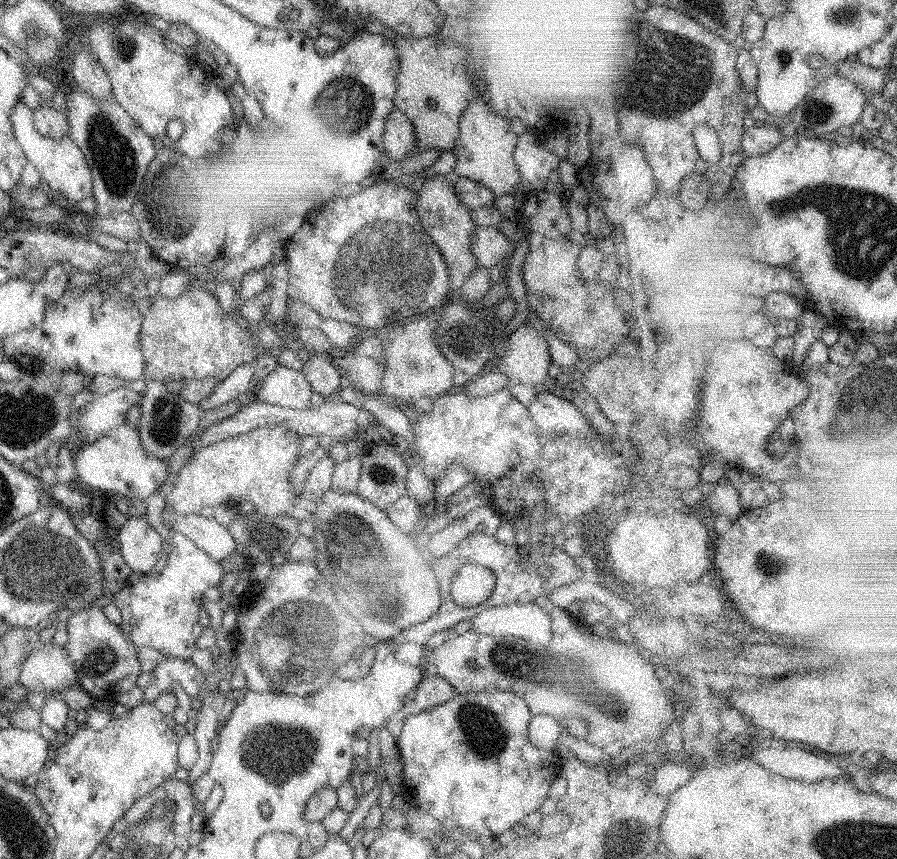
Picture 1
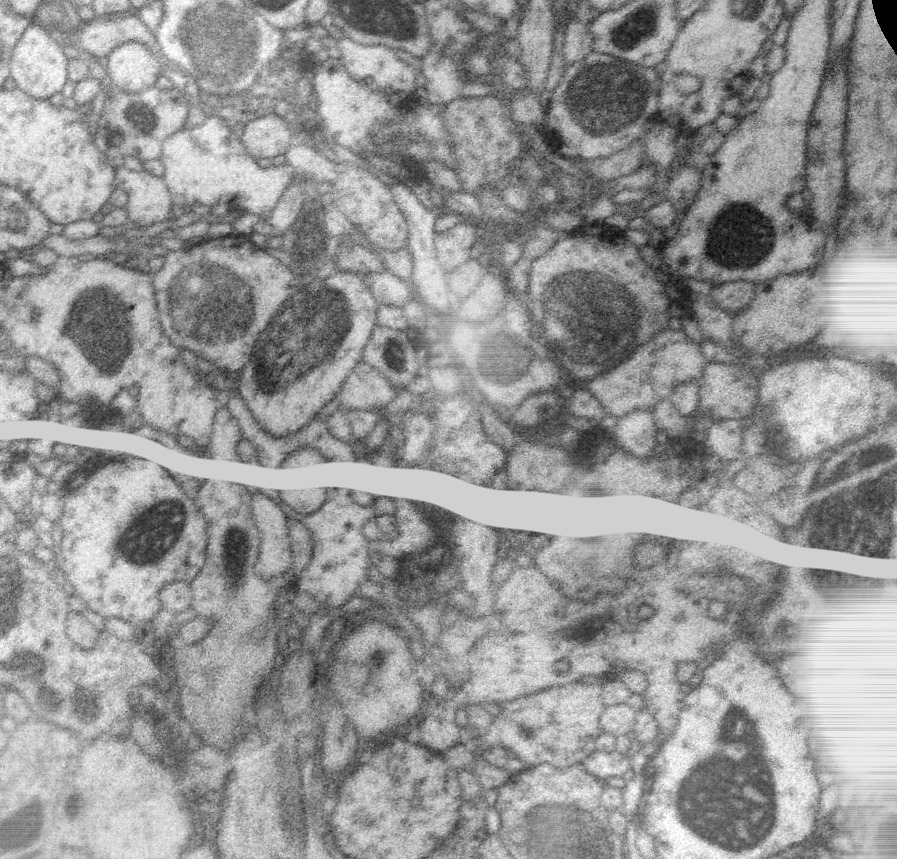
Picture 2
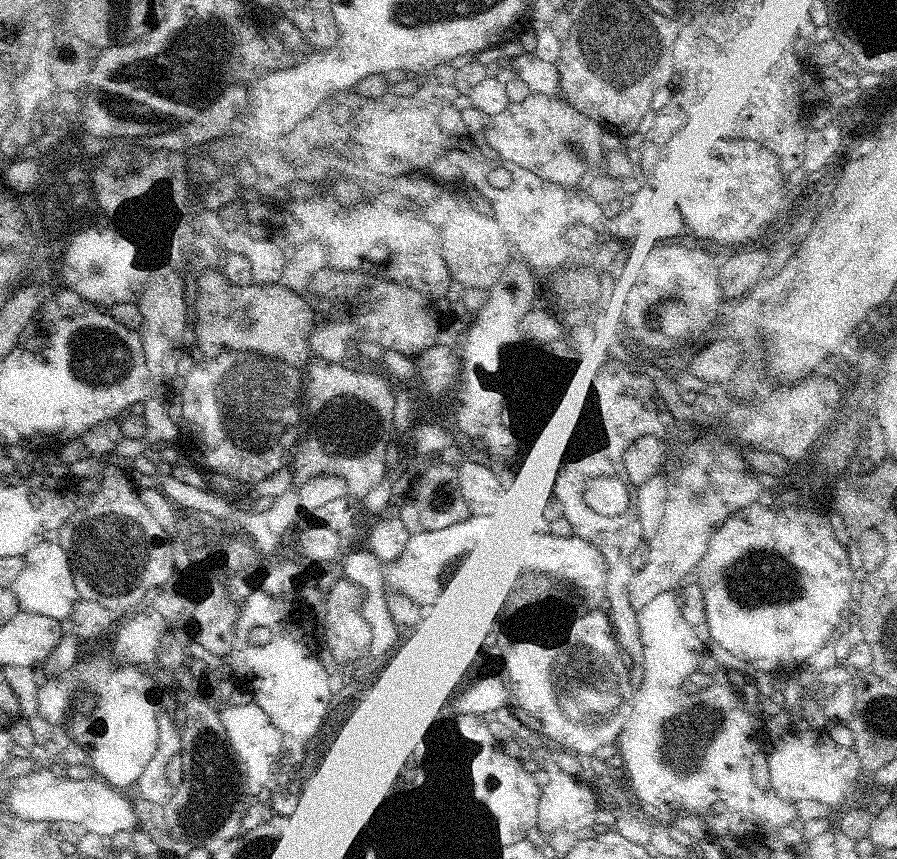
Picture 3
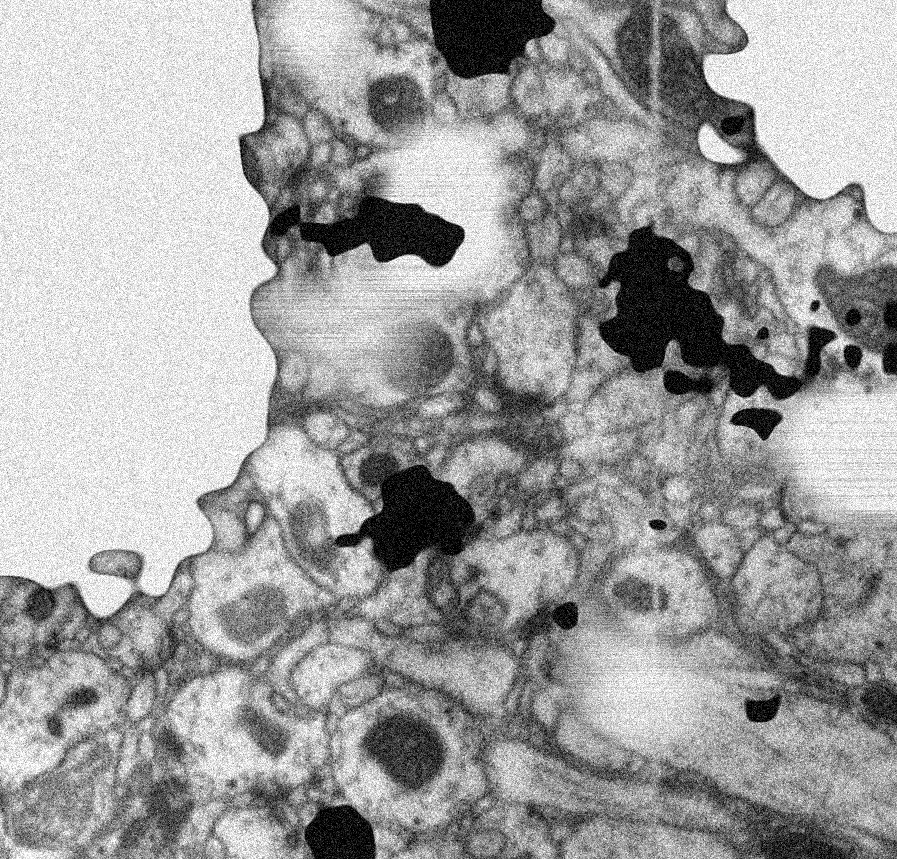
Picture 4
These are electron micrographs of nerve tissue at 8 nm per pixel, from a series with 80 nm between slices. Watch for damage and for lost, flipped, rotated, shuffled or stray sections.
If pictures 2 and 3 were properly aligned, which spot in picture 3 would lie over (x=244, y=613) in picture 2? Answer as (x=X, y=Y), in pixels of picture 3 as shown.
(x=730, y=441)

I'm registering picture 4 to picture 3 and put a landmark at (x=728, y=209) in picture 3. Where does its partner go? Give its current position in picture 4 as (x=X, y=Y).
(x=752, y=609)

